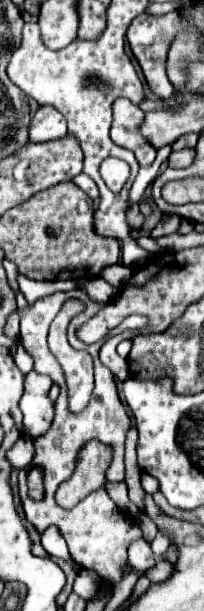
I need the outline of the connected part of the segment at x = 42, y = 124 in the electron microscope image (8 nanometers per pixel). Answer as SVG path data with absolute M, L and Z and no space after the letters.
M40 106L30 122L30 142L50 142L66 136L64 116L52 106Z

